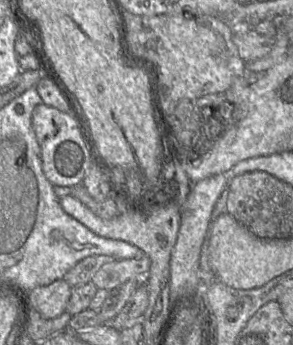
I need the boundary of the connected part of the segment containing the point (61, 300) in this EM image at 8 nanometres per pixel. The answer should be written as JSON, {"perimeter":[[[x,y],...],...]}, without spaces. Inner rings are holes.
{"perimeter":[[[63,278],[37,286],[29,291],[31,308],[46,318],[56,318],[67,310],[71,292],[72,287]]]}

